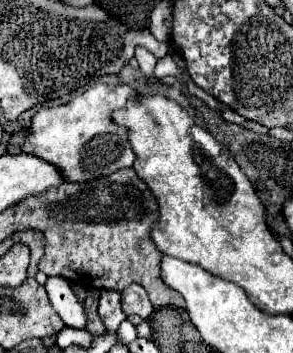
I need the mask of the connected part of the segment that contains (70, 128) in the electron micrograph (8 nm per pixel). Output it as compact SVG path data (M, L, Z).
M95 84L63 106L41 108L31 120L29 136L21 150L53 164L67 182L87 182L133 166L135 156L127 140L127 130L111 122L111 114L133 96L135 90L125 84Z

